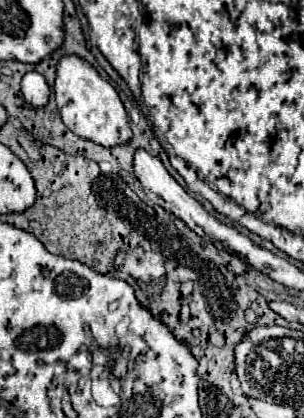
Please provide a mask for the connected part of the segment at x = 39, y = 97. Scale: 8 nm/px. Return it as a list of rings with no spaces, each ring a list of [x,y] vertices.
[[[26,72],[22,76],[20,86],[22,86],[22,94],[24,94],[24,98],[26,98],[28,104],[32,104],[36,108],[48,104],[50,88],[48,88],[48,84],[46,84],[46,80],[44,80],[42,74],[38,74],[38,72]]]

